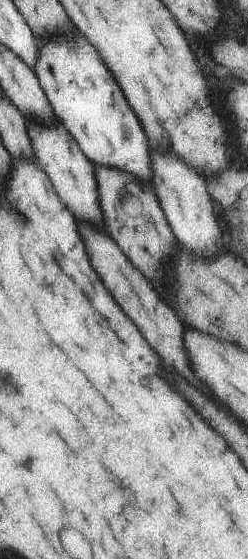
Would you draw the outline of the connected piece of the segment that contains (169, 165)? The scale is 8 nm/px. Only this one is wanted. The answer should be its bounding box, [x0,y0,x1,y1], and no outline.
[149,149,219,255]

